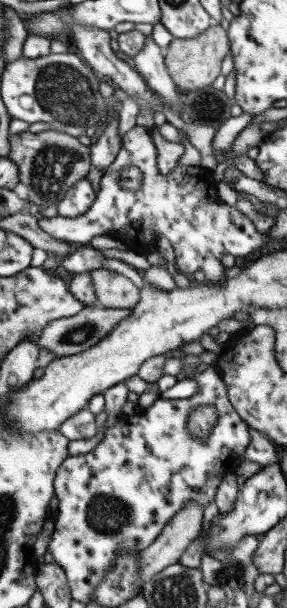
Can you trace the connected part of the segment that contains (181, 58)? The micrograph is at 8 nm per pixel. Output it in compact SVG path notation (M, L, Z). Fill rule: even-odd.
M212 23L201 34L193 38L171 39L167 45L166 54L163 56L163 64L177 89L198 90L211 86L220 74L220 63L228 51L229 41L226 31L219 24Z

